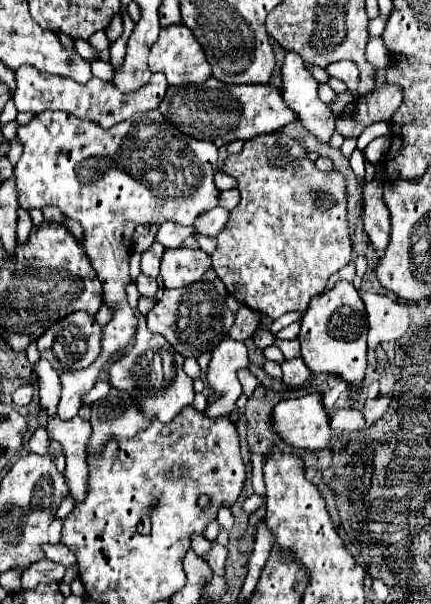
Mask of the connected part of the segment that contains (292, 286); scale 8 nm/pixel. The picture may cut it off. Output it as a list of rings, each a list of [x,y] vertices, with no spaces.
[[[276,133],[260,135],[260,137],[254,137],[254,139],[246,141],[242,153],[226,157],[222,171],[238,181],[240,203],[230,211],[226,227],[216,235],[218,245],[216,245],[216,251],[212,253],[212,267],[216,269],[218,277],[224,281],[228,293],[236,301],[240,301],[242,305],[250,307],[252,311],[258,311],[258,313],[262,313],[262,315],[266,315],[270,319],[278,319],[278,317],[282,317],[288,311],[300,311],[300,313],[306,311],[310,299],[324,293],[330,275],[334,275],[336,271],[340,271],[350,261],[352,247],[350,247],[350,229],[348,229],[348,221],[346,221],[346,181],[344,181],[344,175],[340,171],[330,171],[330,173],[318,171],[314,167],[314,163],[306,159],[306,151],[302,149],[302,145],[298,141],[280,141],[280,137]]]

